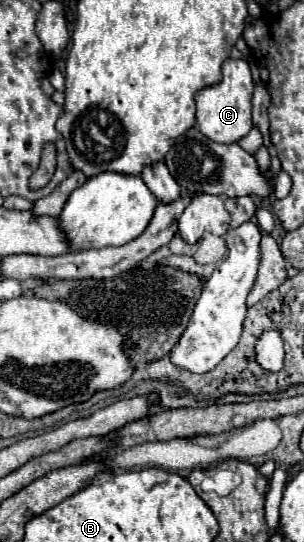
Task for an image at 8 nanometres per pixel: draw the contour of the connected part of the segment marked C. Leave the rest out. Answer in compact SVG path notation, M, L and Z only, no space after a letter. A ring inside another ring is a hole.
M226 59L222 65L224 79L218 85L196 93L196 127L216 143L236 143L252 129L252 91L254 81L244 59Z

